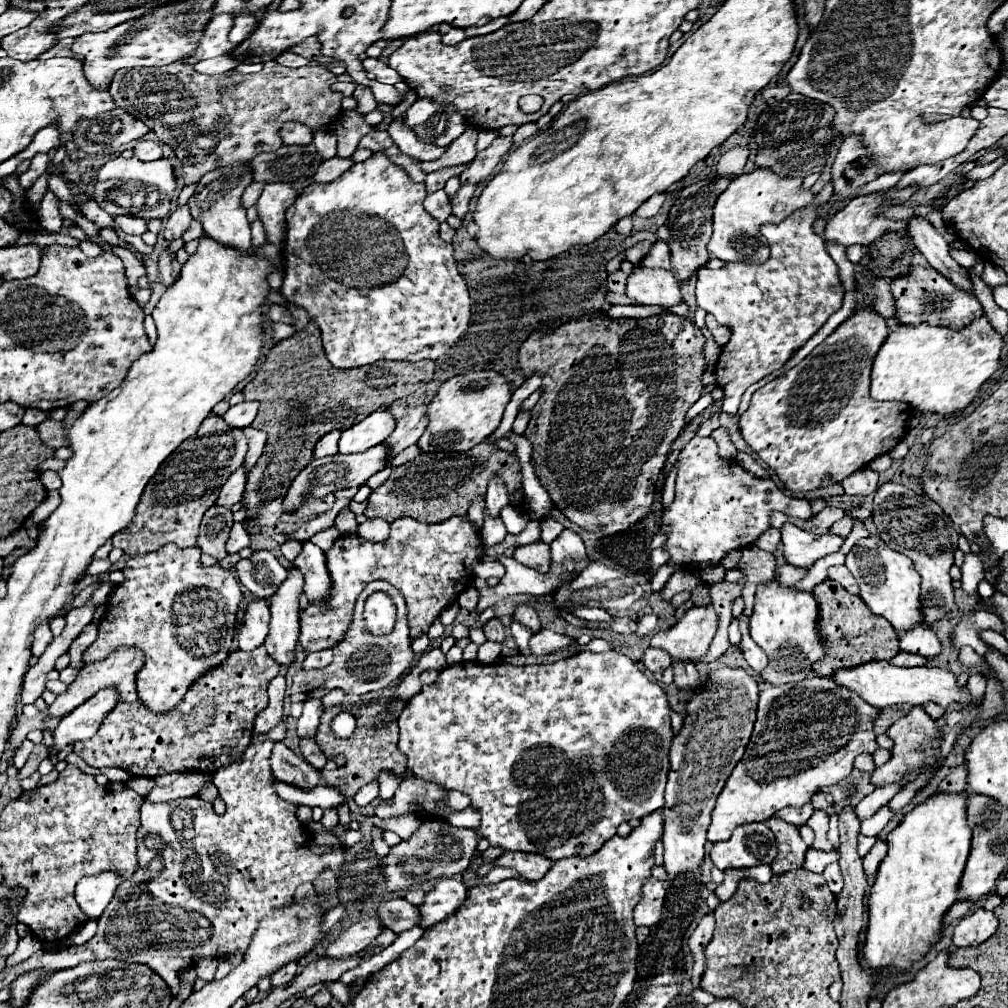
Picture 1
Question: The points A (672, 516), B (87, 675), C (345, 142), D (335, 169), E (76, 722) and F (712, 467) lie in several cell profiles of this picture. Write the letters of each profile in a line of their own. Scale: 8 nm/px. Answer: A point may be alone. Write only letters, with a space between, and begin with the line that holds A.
A F
B
C
D
E

